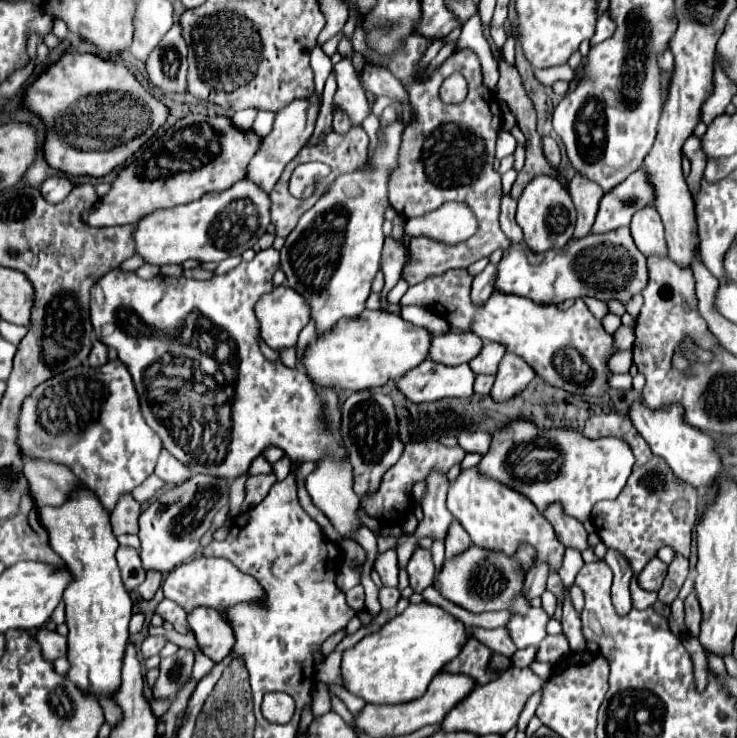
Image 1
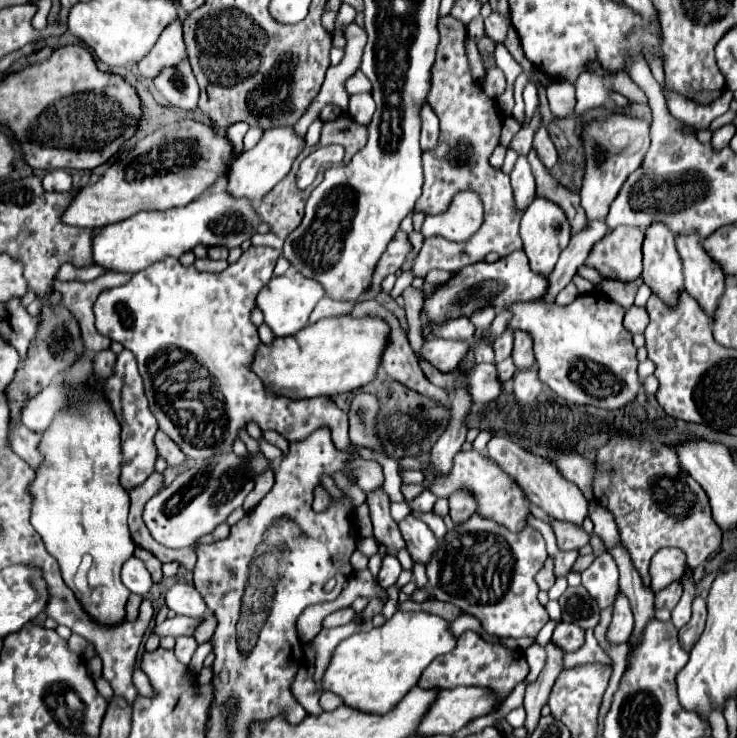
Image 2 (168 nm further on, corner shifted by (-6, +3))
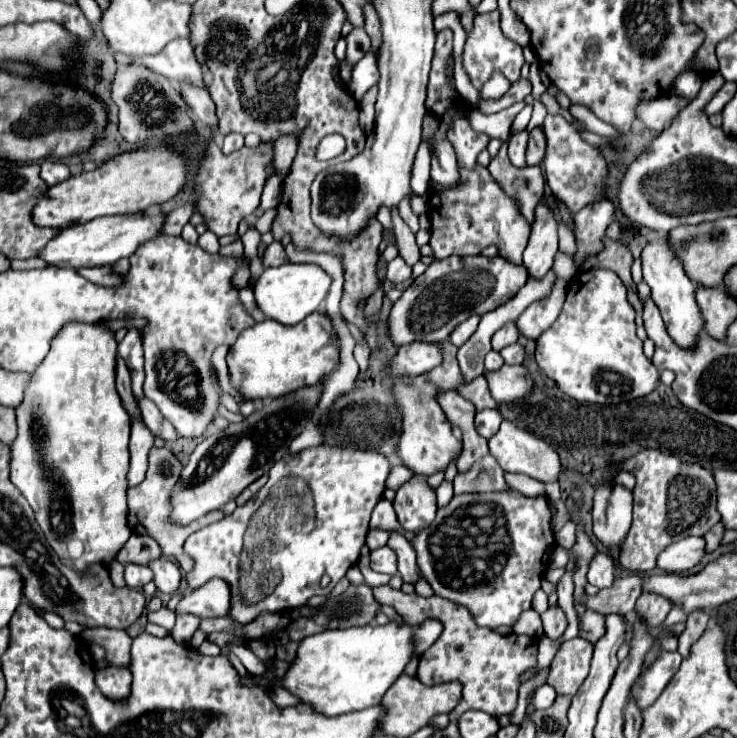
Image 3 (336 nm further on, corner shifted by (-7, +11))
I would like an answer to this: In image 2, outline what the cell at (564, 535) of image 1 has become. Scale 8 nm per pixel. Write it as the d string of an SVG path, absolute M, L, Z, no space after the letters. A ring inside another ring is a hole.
M493 436L487 444L487 456L491 456L491 460L495 460L509 476L515 478L515 482L521 484L521 488L527 492L527 498L539 506L545 514L549 514L555 520L561 522L571 522L575 526L581 526L585 516L587 516L587 500L583 500L583 494L579 492L579 488L575 484L571 484L569 480L565 480L559 470L555 468L553 462L549 462L547 458L535 456L531 452L525 452L521 446L517 446L515 442L511 442L509 438L503 436Z

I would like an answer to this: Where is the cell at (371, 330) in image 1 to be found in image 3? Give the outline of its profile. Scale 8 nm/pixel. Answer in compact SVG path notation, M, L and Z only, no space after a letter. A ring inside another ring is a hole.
M314 312L294 326L276 324L276 320L266 318L264 322L242 330L236 342L230 346L226 356L228 380L246 400L256 402L266 398L280 398L300 386L316 384L336 368L338 348L332 340L332 324L320 312Z

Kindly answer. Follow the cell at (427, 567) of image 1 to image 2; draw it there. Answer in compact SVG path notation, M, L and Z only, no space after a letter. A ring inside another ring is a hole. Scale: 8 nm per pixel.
M407 516L403 522L399 522L403 540L407 542L407 550L415 564L429 564L435 550L437 550L437 538L433 532L423 524L421 520Z

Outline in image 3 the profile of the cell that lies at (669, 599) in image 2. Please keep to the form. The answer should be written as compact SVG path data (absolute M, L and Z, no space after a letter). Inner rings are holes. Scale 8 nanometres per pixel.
M644 592L636 602L636 616L642 618L642 622L648 628L654 628L664 622L670 608L672 604L668 604L668 600L660 600L660 596L652 596L650 592Z

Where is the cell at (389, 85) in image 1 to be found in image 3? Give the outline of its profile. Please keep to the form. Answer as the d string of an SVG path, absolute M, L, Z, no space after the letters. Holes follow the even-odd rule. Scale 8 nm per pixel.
M448 140L436 144L432 156L432 180L444 184L444 188L454 188L460 182L456 152Z

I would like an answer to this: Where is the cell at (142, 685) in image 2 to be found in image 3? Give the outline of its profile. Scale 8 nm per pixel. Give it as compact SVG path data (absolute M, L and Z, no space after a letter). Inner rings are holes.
M92 628L86 630L82 634L84 640L94 642L90 646L90 654L92 658L98 662L100 658L104 658L104 648L106 648L106 660L110 664L130 664L130 646L132 646L132 638L126 634L126 630L112 630L112 628Z

